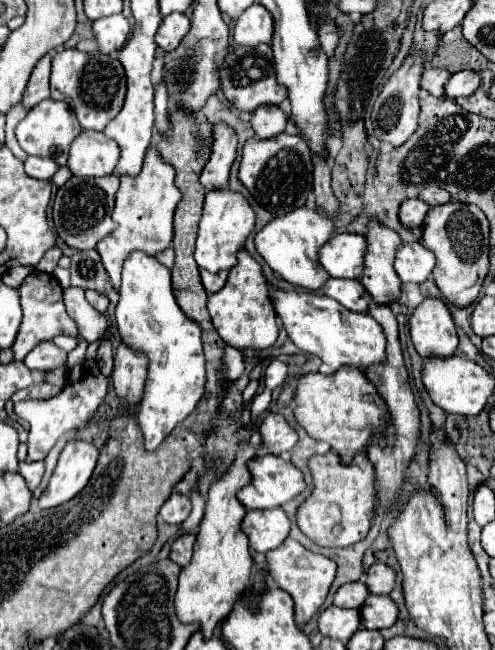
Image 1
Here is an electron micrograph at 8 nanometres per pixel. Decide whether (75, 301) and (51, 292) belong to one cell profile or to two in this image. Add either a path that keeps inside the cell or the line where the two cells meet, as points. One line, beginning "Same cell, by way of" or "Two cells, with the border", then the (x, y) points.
Two cells, with the border (63, 288), (63, 298), (68, 315), (76, 322), (80, 337), (89, 344)

